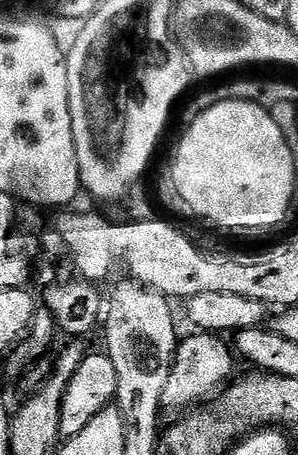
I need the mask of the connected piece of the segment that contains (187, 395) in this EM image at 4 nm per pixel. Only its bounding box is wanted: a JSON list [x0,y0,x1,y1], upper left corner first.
[163,332,236,412]

